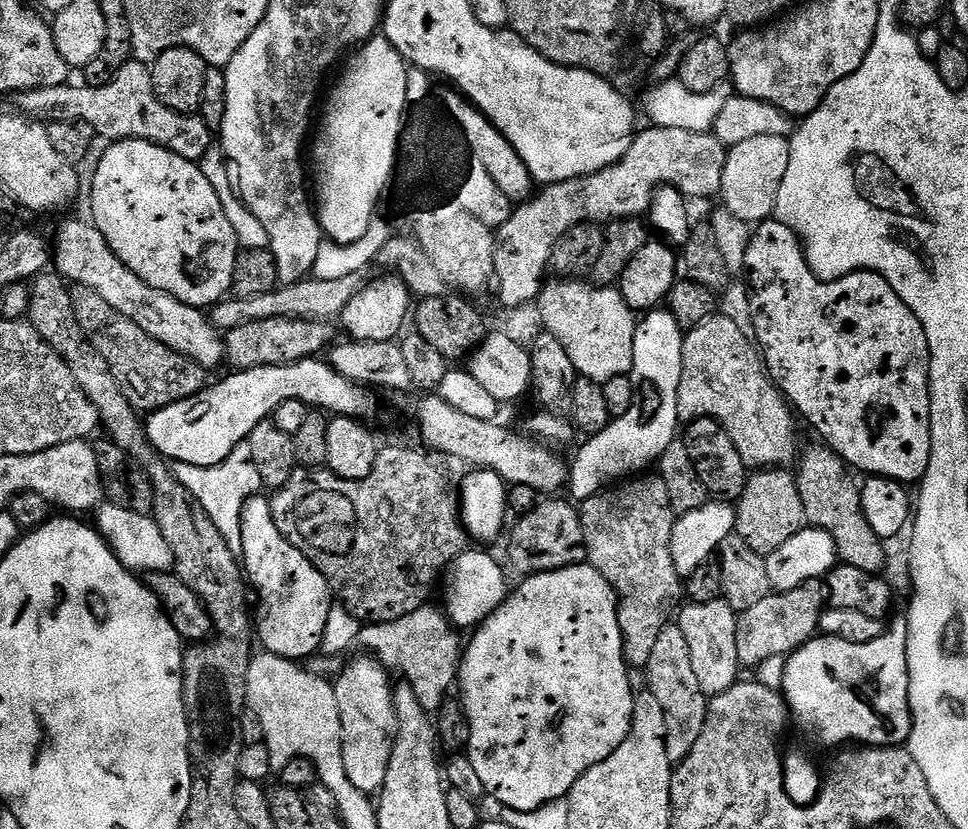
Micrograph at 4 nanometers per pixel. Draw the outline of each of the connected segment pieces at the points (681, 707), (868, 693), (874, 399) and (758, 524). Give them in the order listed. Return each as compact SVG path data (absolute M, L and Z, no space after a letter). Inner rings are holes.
M669 623L662 634L658 634L658 643L650 653L646 675L647 691L658 698L662 714L666 714L666 754L672 765L678 765L688 757L690 750L694 750L694 742L698 742L698 734L702 734L702 726L708 717L709 702L702 686L698 686L698 674L694 674L694 661L690 658L690 645L687 644L679 623Z
M900 618L887 625L880 637L874 638L872 642L863 642L862 645L855 644L851 638L844 640L840 636L823 636L817 635L815 638L808 640L799 650L787 657L788 665L786 666L786 678L782 695L784 703L788 706L791 719L797 724L806 735L812 740L817 740L820 744L825 744L831 750L839 749L841 746L856 745L867 746L870 748L894 748L904 746L908 743L908 736L912 733L912 711L908 701L908 691L910 690L910 678L908 677L908 622L907 619Z
M769 218L755 225L752 241L748 247L747 272L748 288L752 291L752 297L748 300L749 306L752 307L753 329L751 328L751 331L754 333L755 343L762 353L764 367L768 375L771 376L772 383L784 393L789 405L799 415L801 412L812 423L813 430L840 455L837 457L855 469L857 473L868 472L864 474L884 476L887 480L898 480L905 486L912 486L923 480L926 470L930 466L930 450L932 449L930 366L928 365L930 346L926 342L926 330L922 326L922 322L918 322L914 310L910 310L910 306L906 306L906 302L902 302L902 298L898 298L898 294L894 294L890 282L886 282L886 278L882 278L876 272L861 270L851 272L850 275L837 280L820 280L812 273L812 268L808 265L808 257L804 254L804 246L800 237L775 218Z
M768 466L749 475L740 499L735 501L736 531L735 535L750 546L750 550L767 558L771 552L778 550L785 542L790 542L794 534L801 532L805 526L802 494L798 494L797 477L780 466Z

